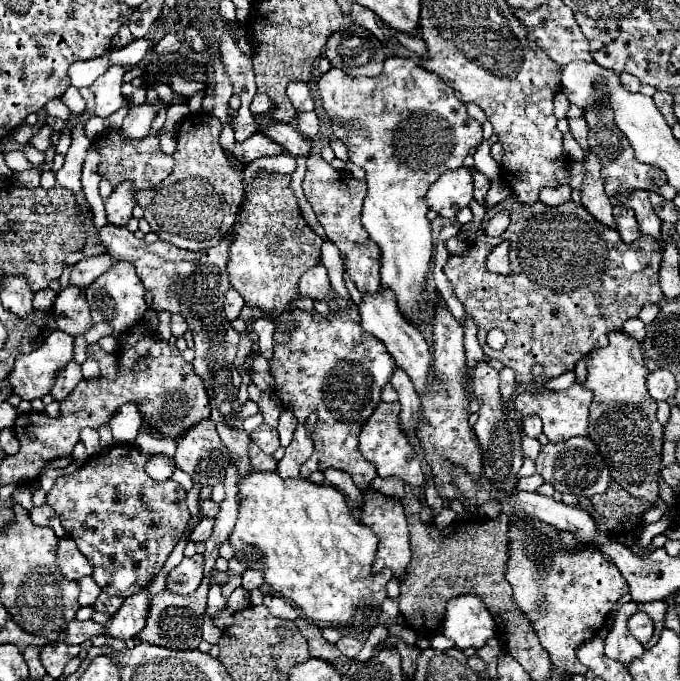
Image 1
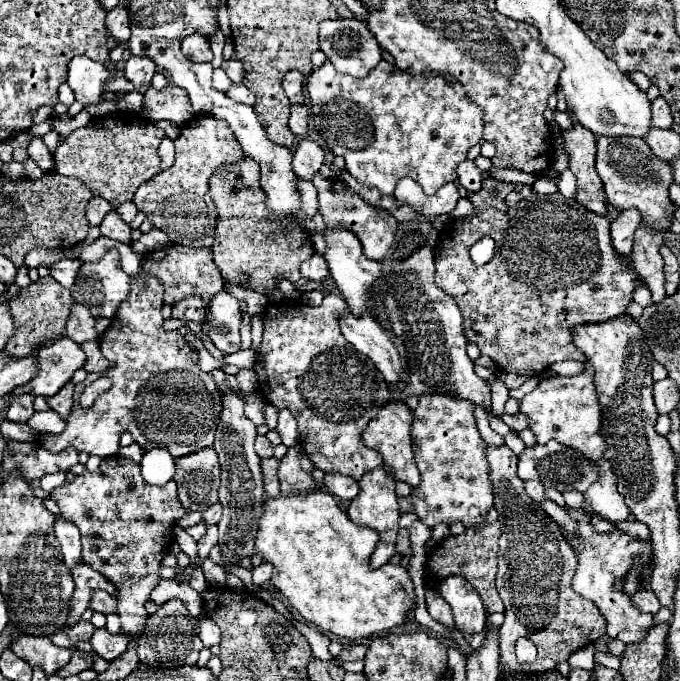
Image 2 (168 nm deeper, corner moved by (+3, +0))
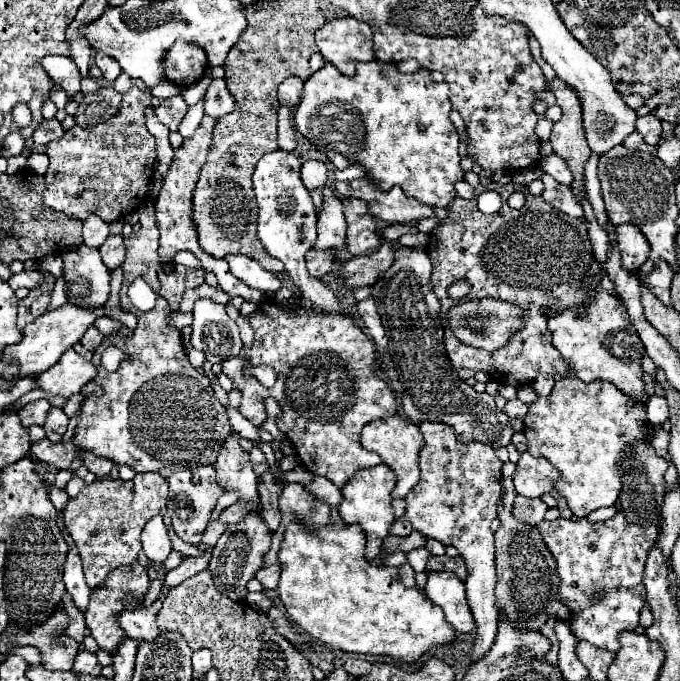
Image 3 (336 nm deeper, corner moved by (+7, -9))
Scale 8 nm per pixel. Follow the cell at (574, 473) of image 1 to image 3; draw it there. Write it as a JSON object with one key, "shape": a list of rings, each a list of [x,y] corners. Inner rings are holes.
{"shape":[[[528,452],[520,454],[516,468],[518,470],[514,476],[514,488],[526,498],[538,498],[546,492],[552,492],[554,482],[560,478],[558,470],[550,466],[548,460],[534,458]]]}

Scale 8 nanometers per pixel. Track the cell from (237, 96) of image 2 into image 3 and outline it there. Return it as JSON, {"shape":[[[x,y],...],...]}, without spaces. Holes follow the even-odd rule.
{"shape":[[[212,80],[206,96],[204,96],[204,114],[212,118],[222,118],[224,114],[230,114],[234,110],[236,102],[230,96],[224,80]]]}

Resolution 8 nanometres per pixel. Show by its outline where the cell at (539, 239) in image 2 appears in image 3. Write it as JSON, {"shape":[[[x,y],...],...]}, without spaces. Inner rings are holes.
{"shape":[[[480,184],[472,200],[454,198],[446,208],[448,216],[440,220],[440,224],[430,232],[426,254],[430,256],[434,266],[432,286],[434,294],[442,302],[442,316],[446,316],[452,302],[458,302],[448,298],[450,284],[458,280],[466,280],[470,284],[468,298],[494,296],[520,308],[524,306],[524,330],[514,334],[510,344],[496,352],[464,346],[452,334],[445,319],[442,319],[446,354],[462,380],[468,380],[482,370],[490,376],[490,380],[498,384],[512,384],[518,388],[532,384],[540,372],[560,376],[568,372],[568,364],[552,346],[552,334],[546,328],[546,320],[552,312],[582,306],[582,302],[594,292],[580,288],[580,280],[586,278],[592,262],[586,220],[562,214],[554,206],[546,204],[542,196],[536,198],[528,190],[524,190],[526,206],[522,210],[512,210],[506,200],[516,190],[518,186],[514,184]],[[484,190],[496,190],[502,196],[502,208],[492,216],[482,214],[476,204],[478,196]]]}

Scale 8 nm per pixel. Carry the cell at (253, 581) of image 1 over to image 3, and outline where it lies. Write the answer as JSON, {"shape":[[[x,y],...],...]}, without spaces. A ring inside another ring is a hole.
{"shape":[[[280,564],[262,568],[262,570],[256,574],[256,580],[260,580],[264,588],[276,588],[276,586],[278,586],[278,580],[280,580]]]}

